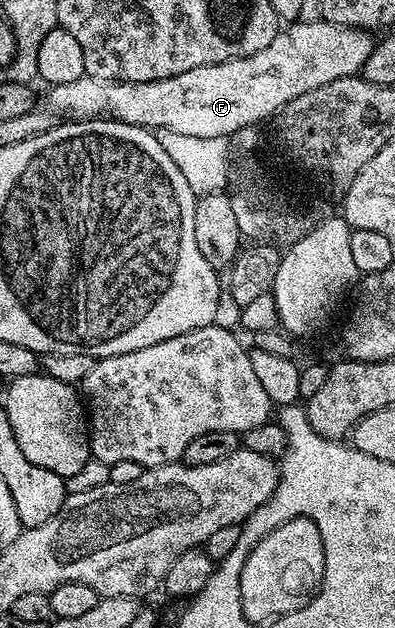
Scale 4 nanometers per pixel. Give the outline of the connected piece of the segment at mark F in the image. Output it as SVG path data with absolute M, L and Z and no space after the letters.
M298 20L279 29L272 44L260 48L260 52L252 52L252 56L192 68L192 72L180 72L180 76L136 83L105 82L87 76L72 80L72 84L50 86L49 109L55 115L66 114L62 116L78 120L106 115L155 131L230 138L245 126L257 127L261 118L273 119L279 110L296 100L296 96L304 96L304 92L312 92L312 88L332 84L332 80L355 77L375 45L375 35L365 30L337 26L325 20Z

